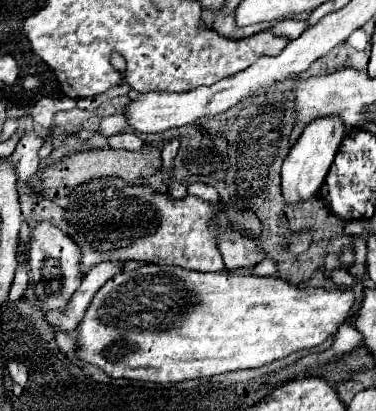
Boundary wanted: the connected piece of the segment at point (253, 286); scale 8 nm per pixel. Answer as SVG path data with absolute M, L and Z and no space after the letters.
M143 265L135 271L121 271L95 293L95 299L77 325L79 337L75 355L113 379L125 377L153 383L203 379L227 371L263 367L295 351L325 343L343 323L353 321L353 303L353 291L343 287L301 289L281 277L233 275L227 271L201 273L183 267Z

